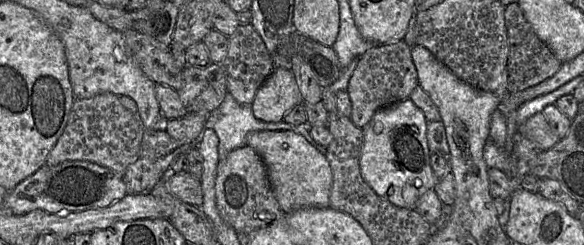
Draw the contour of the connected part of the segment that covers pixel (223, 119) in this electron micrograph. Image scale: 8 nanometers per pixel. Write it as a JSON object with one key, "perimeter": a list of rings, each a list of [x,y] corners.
{"perimeter":[[[229,92],[215,111],[214,130],[219,138],[220,161],[223,161],[231,151],[247,145],[249,133],[262,130],[287,130],[301,134],[326,156],[326,147],[314,140],[307,122],[292,125],[284,120],[280,122],[261,121],[254,116],[252,104],[239,104]]]}

